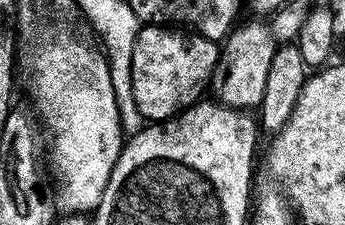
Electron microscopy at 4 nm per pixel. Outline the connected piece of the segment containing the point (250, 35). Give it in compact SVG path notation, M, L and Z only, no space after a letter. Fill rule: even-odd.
M257 18L250 20L250 24L238 23L225 37L219 48L217 65L211 81L211 96L216 103L228 104L231 108L242 110L256 109L263 102L263 90L267 90L271 58L275 58L279 47L273 40L268 23L260 24L262 21Z

